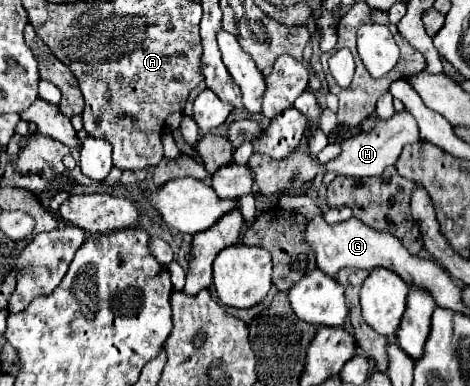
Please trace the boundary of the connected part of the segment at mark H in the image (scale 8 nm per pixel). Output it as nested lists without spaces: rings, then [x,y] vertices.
[[[404,110],[404,112],[396,112],[392,118],[388,120],[378,120],[376,126],[372,130],[364,130],[352,138],[342,140],[340,148],[340,156],[326,162],[324,170],[326,172],[334,172],[336,176],[348,176],[348,178],[362,178],[362,176],[378,176],[382,174],[388,166],[394,166],[402,148],[406,144],[418,142],[420,140],[420,130],[416,124],[416,118]]]

